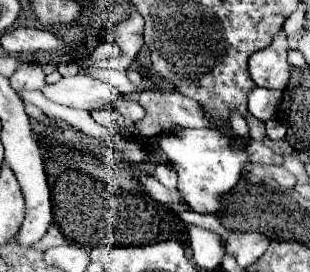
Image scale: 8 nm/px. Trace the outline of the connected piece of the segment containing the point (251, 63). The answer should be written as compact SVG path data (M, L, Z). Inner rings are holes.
M280 30L266 50L258 50L248 58L248 72L256 86L284 90L290 78L290 64L286 60L288 42Z

